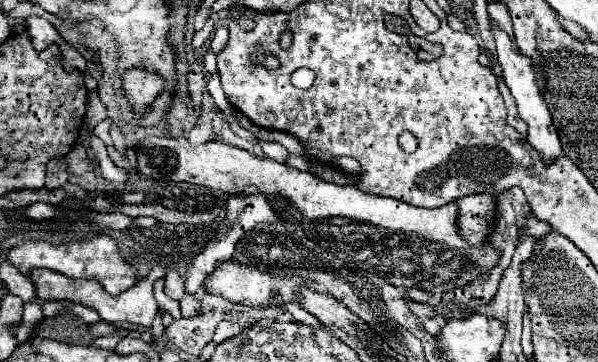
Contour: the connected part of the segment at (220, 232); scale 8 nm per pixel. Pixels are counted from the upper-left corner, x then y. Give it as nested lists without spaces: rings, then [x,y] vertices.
[[[252,193],[252,195],[230,195],[228,197],[228,203],[226,203],[226,215],[224,219],[218,223],[218,229],[216,229],[216,237],[212,237],[208,241],[208,245],[196,253],[190,263],[186,265],[186,293],[188,295],[196,295],[200,291],[200,281],[206,279],[210,275],[210,271],[214,271],[216,263],[222,261],[222,259],[232,259],[232,253],[236,249],[236,243],[240,241],[240,237],[250,231],[256,223],[270,223],[270,221],[276,221],[276,213],[274,209],[268,205],[268,201],[264,199],[264,195],[258,195],[258,193]]]

